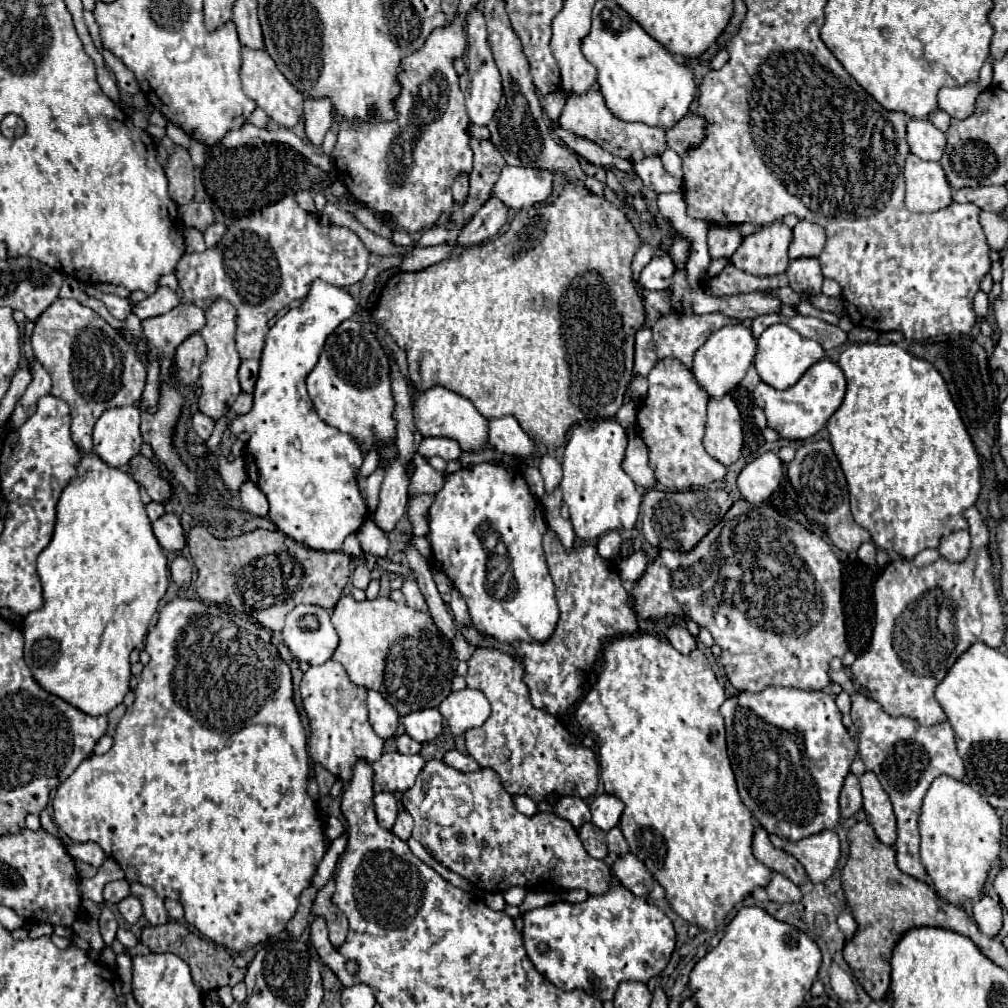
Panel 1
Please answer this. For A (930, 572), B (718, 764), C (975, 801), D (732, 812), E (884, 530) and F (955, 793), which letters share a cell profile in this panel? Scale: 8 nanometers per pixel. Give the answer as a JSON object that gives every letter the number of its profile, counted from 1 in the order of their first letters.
{"A":1,"B":2,"C":3,"D":2,"E":4,"F":3}

